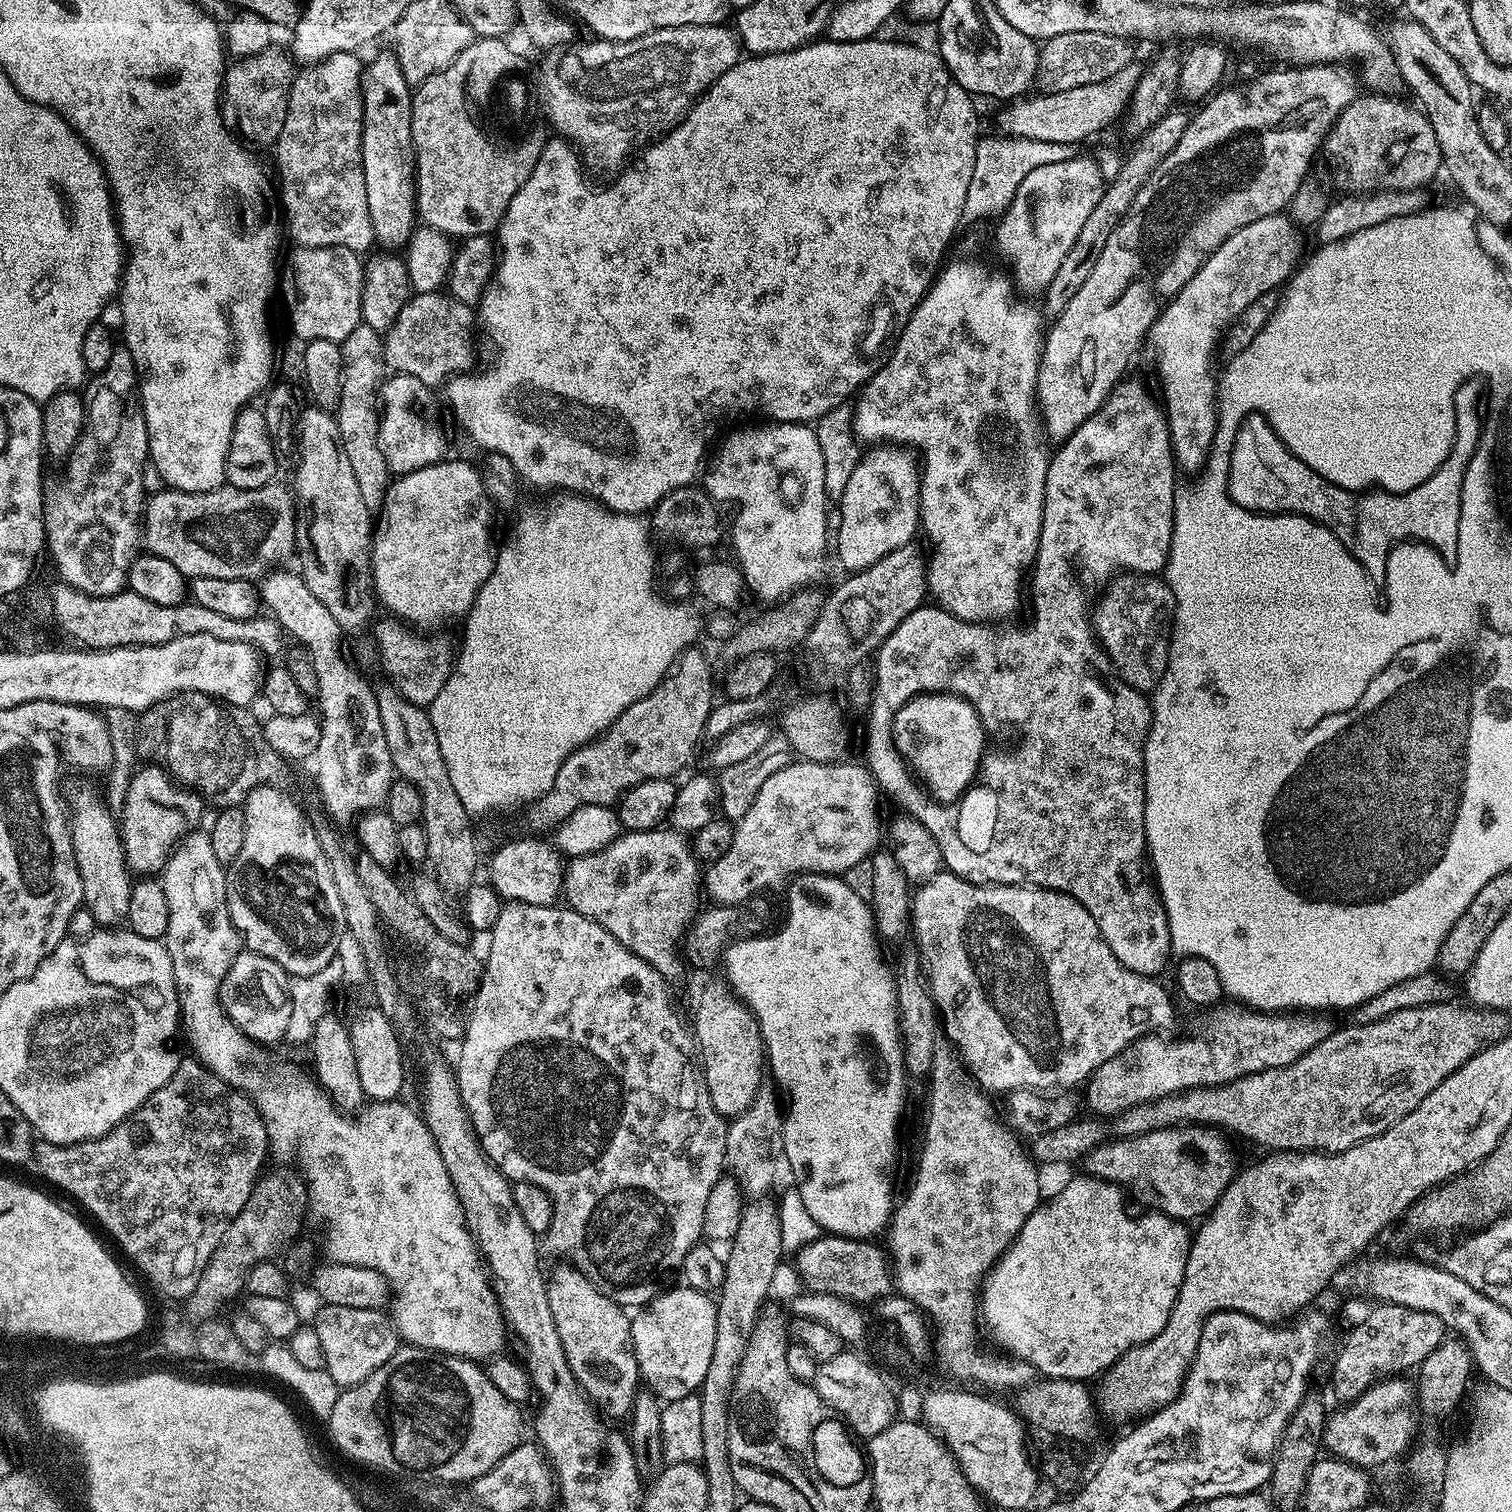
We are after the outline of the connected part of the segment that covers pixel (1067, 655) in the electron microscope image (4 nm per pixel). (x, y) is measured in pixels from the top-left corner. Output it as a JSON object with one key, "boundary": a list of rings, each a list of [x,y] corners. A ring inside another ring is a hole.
{"boundary":[[[1121,382],[1117,384],[1116,391],[1109,396],[1108,400],[1104,403],[1100,409],[1093,414],[1090,418],[1086,418],[1086,422],[1082,422],[1082,426],[1078,426],[1078,430],[1074,430],[1071,436],[1067,437],[1063,441],[1064,444],[1060,449],[1051,453],[1048,462],[1048,473],[1046,474],[1046,494],[1044,495],[1044,513],[1042,514],[1042,530],[1040,531],[1040,541],[1038,542],[1038,548],[1036,550],[1035,559],[1030,565],[1030,573],[1032,572],[1032,617],[1029,618],[1025,624],[1000,624],[1001,622],[977,622],[975,620],[963,620],[958,618],[954,614],[950,614],[945,608],[939,606],[921,606],[918,610],[914,610],[914,614],[910,614],[904,621],[891,632],[888,637],[885,638],[883,644],[876,649],[874,653],[874,683],[872,685],[872,703],[867,705],[866,712],[868,712],[868,756],[869,760],[866,760],[866,767],[868,772],[874,779],[876,779],[876,787],[885,797],[889,796],[894,803],[897,804],[899,811],[905,816],[912,816],[918,822],[922,822],[922,826],[926,826],[926,830],[930,830],[934,836],[940,836],[940,812],[936,812],[936,816],[932,816],[932,805],[936,800],[929,798],[926,795],[923,787],[917,786],[917,788],[904,788],[904,770],[906,772],[905,765],[902,763],[900,752],[895,746],[895,740],[892,737],[892,723],[895,720],[895,714],[897,710],[902,707],[909,699],[915,696],[917,693],[929,693],[929,692],[943,692],[947,690],[949,693],[956,693],[958,696],[963,696],[976,708],[977,714],[983,718],[989,718],[989,716],[996,716],[996,732],[1000,735],[1000,740],[1004,745],[1000,748],[1000,753],[996,756],[996,761],[992,764],[992,777],[988,781],[981,783],[979,787],[972,786],[968,788],[964,793],[962,799],[959,801],[964,806],[964,816],[960,816],[960,840],[948,840],[948,832],[944,832],[944,840],[937,840],[938,846],[942,850],[942,858],[944,859],[944,868],[947,871],[956,873],[957,876],[970,878],[974,884],[986,884],[986,885],[998,885],[998,884],[1018,884],[1021,886],[1035,886],[1038,888],[1052,888],[1055,892],[1068,892],[1078,902],[1082,902],[1082,906],[1086,906],[1086,910],[1094,918],[1094,922],[1098,922],[1098,930],[1104,935],[1105,942],[1110,946],[1110,950],[1114,950],[1114,954],[1118,958],[1118,962],[1122,962],[1122,966],[1126,966],[1130,970],[1134,970],[1138,974],[1143,976],[1155,977],[1156,972],[1160,972],[1164,968],[1164,963],[1167,962],[1168,956],[1170,957],[1170,951],[1172,949],[1172,943],[1170,942],[1170,930],[1168,929],[1168,915],[1164,912],[1164,906],[1160,902],[1160,897],[1154,887],[1151,879],[1144,880],[1144,872],[1146,876],[1146,853],[1148,851],[1148,843],[1146,842],[1146,834],[1144,833],[1144,743],[1148,737],[1148,731],[1152,729],[1152,705],[1149,697],[1143,692],[1139,692],[1136,688],[1131,688],[1129,684],[1121,682],[1115,675],[1103,676],[1100,673],[1100,659],[1105,659],[1106,653],[1098,643],[1096,633],[1094,631],[1094,624],[1090,617],[1094,612],[1094,601],[1097,599],[1096,594],[1106,585],[1113,583],[1112,575],[1115,574],[1119,568],[1129,568],[1128,572],[1132,574],[1160,574],[1163,573],[1167,563],[1168,555],[1170,554],[1170,542],[1172,541],[1172,515],[1176,509],[1176,501],[1178,499],[1178,493],[1176,493],[1176,476],[1178,477],[1178,469],[1176,467],[1176,458],[1172,454],[1172,439],[1170,438],[1170,432],[1168,430],[1168,419],[1164,415],[1161,405],[1144,390],[1140,384],[1128,384],[1129,382]]]}

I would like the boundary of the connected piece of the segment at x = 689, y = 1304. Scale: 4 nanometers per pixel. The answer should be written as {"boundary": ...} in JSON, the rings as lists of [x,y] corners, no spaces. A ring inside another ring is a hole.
{"boundary":[[[672,1286],[661,1292],[646,1310],[637,1311],[631,1321],[632,1349],[647,1391],[664,1402],[693,1395],[704,1383],[714,1354],[716,1300],[698,1289]]]}

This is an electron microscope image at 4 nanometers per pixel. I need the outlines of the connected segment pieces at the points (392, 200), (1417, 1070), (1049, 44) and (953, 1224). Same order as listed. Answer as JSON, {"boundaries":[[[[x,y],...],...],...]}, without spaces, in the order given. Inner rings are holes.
{"boundaries":[[[[395,51],[380,52],[363,65],[360,93],[364,107],[362,170],[366,174],[366,206],[370,232],[384,250],[400,250],[418,224],[416,210],[416,151],[412,145],[413,89],[398,66]]],[[[1452,1003],[1427,1004],[1421,1008],[1398,1010],[1398,1014],[1382,1018],[1382,1022],[1349,1023],[1348,1028],[1337,1027],[1322,1042],[1318,1042],[1314,1050],[1302,1054],[1302,1058],[1285,1068],[1255,1072],[1241,1080],[1224,1084],[1221,1088],[1192,1088],[1189,1092],[1179,1092],[1153,1103],[1140,1104],[1126,1114],[1127,1119],[1132,1120],[1131,1133],[1143,1134],[1178,1125],[1222,1124],[1273,1153],[1344,1152],[1363,1140],[1382,1135],[1390,1126],[1394,1126],[1394,1122],[1410,1114],[1410,1110],[1414,1110],[1414,1106],[1418,1106],[1418,1102],[1422,1102],[1422,1098],[1426,1098],[1426,1094],[1430,1094],[1434,1086],[1454,1074],[1454,1070],[1463,1066],[1501,1031],[1499,1022],[1489,1020],[1486,1017],[1489,1015],[1483,1015],[1472,1006],[1459,1008]]],[[[1068,32],[1045,41],[1040,48],[1041,77],[1053,91],[1073,89],[1105,81],[1133,63],[1131,41],[1126,38],[1098,32]]],[[[944,1050],[937,1051],[934,1058],[930,1075],[930,1082],[932,1082],[932,1102],[928,1106],[928,1125],[924,1128],[924,1150],[920,1154],[920,1169],[916,1172],[916,1181],[913,1182],[912,1189],[908,1192],[908,1197],[901,1204],[899,1201],[895,1205],[890,1227],[886,1232],[886,1237],[888,1236],[886,1248],[890,1253],[890,1268],[894,1273],[895,1291],[915,1304],[920,1312],[930,1321],[931,1327],[933,1329],[935,1329],[934,1327],[937,1328],[937,1332],[934,1332],[935,1363],[940,1363],[941,1370],[952,1379],[949,1381],[959,1382],[961,1385],[971,1386],[976,1390],[991,1390],[993,1393],[996,1393],[1002,1391],[1003,1388],[1020,1388],[1023,1384],[1030,1383],[1032,1379],[1037,1379],[1038,1376],[1036,1369],[1031,1368],[1024,1360],[1003,1358],[999,1355],[996,1355],[997,1357],[987,1356],[986,1353],[979,1352],[978,1349],[972,1347],[976,1344],[978,1293],[980,1286],[983,1284],[984,1277],[987,1276],[989,1270],[1000,1261],[1000,1255],[1012,1245],[1014,1238],[1022,1230],[1022,1226],[1026,1226],[1026,1218],[1030,1218],[1030,1214],[1034,1214],[1034,1210],[1042,1203],[1042,1195],[1040,1196],[1040,1176],[1036,1173],[1036,1170],[1038,1170],[1037,1165],[1026,1151],[1025,1145],[1008,1129],[1007,1124],[997,1119],[997,1109],[995,1112],[992,1109],[991,1102],[988,1101],[991,1099],[983,1091],[973,1087],[971,1083],[968,1083],[969,1085],[963,1084],[965,1073],[962,1071],[961,1061],[951,1051],[949,1052],[944,1052]]]]}

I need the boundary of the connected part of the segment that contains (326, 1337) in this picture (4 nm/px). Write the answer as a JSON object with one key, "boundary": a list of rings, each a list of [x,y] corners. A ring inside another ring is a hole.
{"boundary":[[[324,1304],[314,1320],[318,1330],[318,1339],[322,1341],[322,1350],[326,1353],[326,1370],[334,1378],[336,1387],[343,1390],[362,1383],[374,1370],[378,1370],[401,1347],[402,1337],[396,1330],[393,1317],[384,1310],[354,1310],[354,1306],[334,1306]]]}

